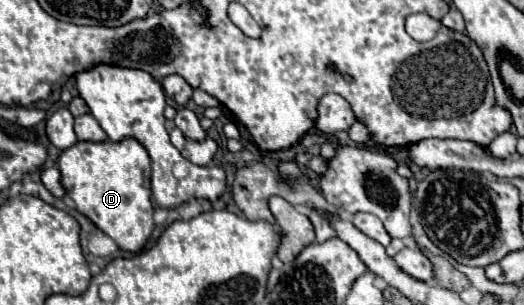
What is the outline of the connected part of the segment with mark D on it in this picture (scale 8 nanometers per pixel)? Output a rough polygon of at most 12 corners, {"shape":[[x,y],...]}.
{"shape":[[78,141],[60,183],[122,251],[154,229],[148,151]]}

